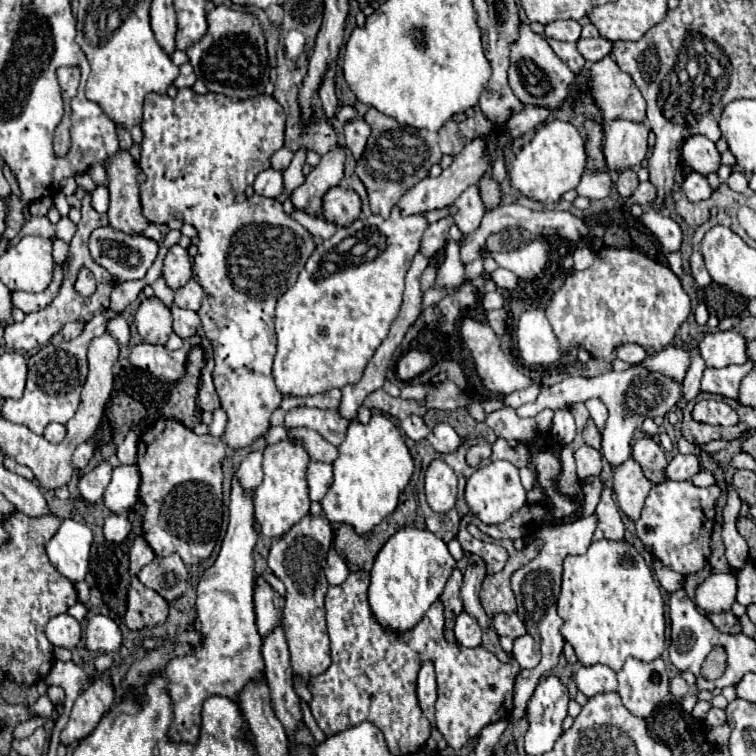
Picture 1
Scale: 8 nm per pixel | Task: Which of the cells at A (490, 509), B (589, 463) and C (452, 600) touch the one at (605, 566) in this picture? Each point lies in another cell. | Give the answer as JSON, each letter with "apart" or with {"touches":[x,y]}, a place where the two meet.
{"A":"apart","B":"apart","C":"apart"}

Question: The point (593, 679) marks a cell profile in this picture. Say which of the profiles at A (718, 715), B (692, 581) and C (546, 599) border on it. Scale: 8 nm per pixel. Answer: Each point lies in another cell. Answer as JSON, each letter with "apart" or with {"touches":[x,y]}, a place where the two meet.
{"A":"apart","B":"apart","C":"apart"}

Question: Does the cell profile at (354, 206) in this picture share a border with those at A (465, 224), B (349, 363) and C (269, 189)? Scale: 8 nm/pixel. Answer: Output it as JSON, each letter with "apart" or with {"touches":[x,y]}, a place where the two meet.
{"A":"apart","B":{"touches":[349,224]},"C":"apart"}

